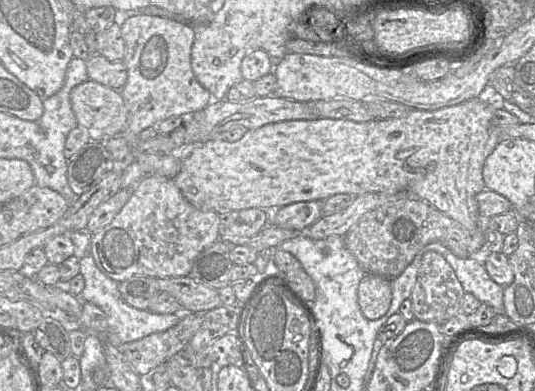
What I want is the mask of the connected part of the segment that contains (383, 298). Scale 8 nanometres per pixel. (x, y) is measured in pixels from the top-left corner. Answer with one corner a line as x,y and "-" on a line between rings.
364,274
358,288
358,303
367,319
376,320
384,316
391,300
391,280
375,274

